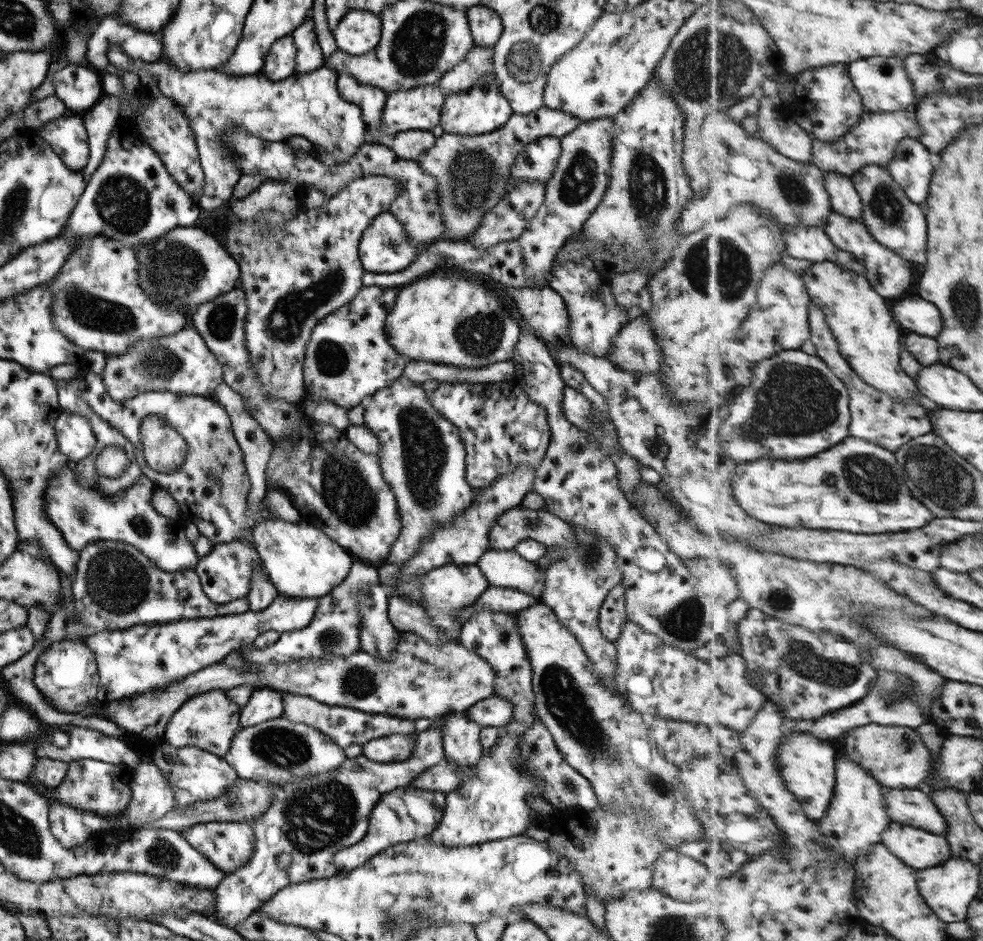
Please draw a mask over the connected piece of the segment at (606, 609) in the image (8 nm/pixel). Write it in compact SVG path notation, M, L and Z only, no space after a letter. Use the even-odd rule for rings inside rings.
M622 582L609 589L598 610L598 627L609 642L620 635L626 619L624 611L624 585Z

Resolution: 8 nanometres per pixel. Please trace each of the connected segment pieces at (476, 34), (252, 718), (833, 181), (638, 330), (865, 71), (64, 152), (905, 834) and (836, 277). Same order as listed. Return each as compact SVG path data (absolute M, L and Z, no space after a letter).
M469 6L465 10L468 27L475 47L491 47L502 31L499 15L485 6Z
M255 688L247 702L240 708L238 723L243 728L255 726L281 717L283 709L280 691L271 688Z
M825 171L826 186L832 198L834 212L849 218L862 219L865 205L851 177L838 172Z
M640 315L625 323L604 357L634 376L656 372L662 356L646 316Z
M870 57L848 63L849 72L856 88L860 91L867 111L873 113L909 111L916 102L914 86L903 57Z
M68 113L46 122L37 129L42 138L65 166L79 170L88 159L88 136L80 114Z
M895 821L884 834L882 843L913 869L933 869L953 858L950 842L945 835L933 834L922 828L901 826L901 822Z
M836 262L814 263L805 271L803 278L812 304L816 304L825 313L827 324L840 344L840 353L855 372L875 390L889 394L897 402L916 400L916 394L921 394L921 391L916 381L901 368L899 358L905 343L901 340L901 326L892 315L890 300L881 296L865 275L857 274Z

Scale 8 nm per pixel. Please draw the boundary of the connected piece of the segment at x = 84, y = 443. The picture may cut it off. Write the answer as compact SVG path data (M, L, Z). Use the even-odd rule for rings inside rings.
M65 412L60 413L54 423L54 434L59 453L63 457L66 457L70 464L73 465L78 461L91 457L91 451L93 451L96 440L89 426L89 422L83 416L65 414Z

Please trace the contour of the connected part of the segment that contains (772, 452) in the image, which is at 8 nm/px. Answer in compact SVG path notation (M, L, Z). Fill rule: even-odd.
M801 349L784 350L774 358L759 361L753 369L751 386L737 387L729 394L735 392L739 400L733 400L733 404L729 400L725 428L711 430L711 437L719 432L721 446L735 463L769 457L787 461L807 459L833 449L851 435L851 398L845 381L817 354L807 354ZM779 438L791 438L793 444L779 442Z

